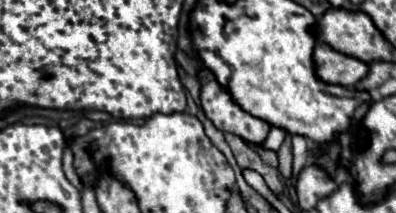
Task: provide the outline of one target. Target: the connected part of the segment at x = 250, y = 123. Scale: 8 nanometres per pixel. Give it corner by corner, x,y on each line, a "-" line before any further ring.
208,70
200,74
202,82
202,110
222,132
232,132
248,142
262,144
270,132
270,124
244,112
230,100
230,94
210,76

